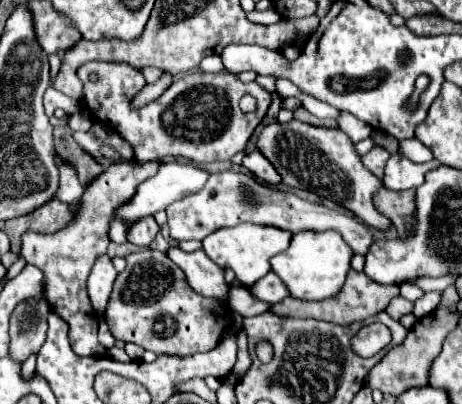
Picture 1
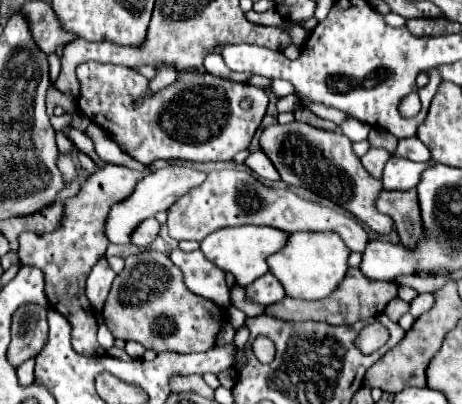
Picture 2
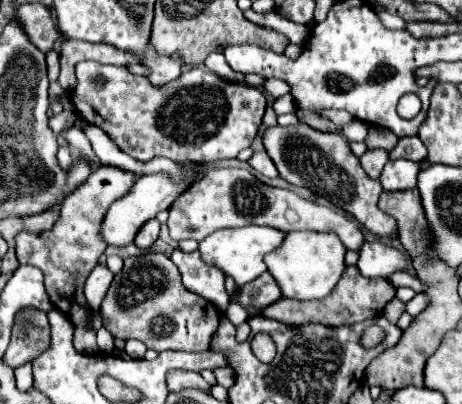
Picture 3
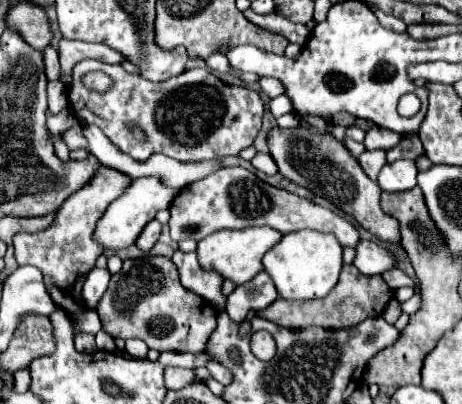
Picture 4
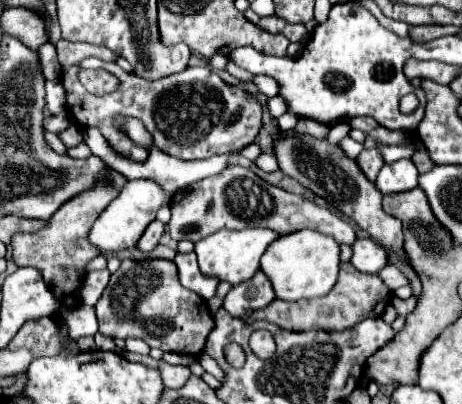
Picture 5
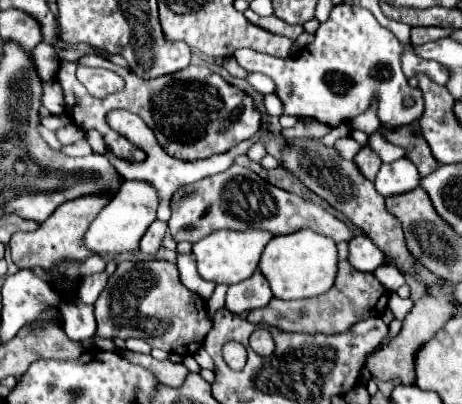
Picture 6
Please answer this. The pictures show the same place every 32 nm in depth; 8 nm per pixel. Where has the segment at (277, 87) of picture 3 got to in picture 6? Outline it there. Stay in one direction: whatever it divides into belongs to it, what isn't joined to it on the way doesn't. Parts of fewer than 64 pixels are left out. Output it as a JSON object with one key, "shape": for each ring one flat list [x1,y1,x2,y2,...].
{"shape":[[250,72,250,74,246,76,246,82,248,82,254,90,258,90,260,94,270,94,270,92,274,92,274,82,272,82,268,76,264,76,264,74]]}

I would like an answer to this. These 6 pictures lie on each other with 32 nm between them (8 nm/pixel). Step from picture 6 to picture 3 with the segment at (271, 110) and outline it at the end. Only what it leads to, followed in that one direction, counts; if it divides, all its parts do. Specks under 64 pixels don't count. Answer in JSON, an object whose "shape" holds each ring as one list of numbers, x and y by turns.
{"shape":[[286,94,286,96,276,98,276,100,274,100,274,104,272,104,272,108,274,108,276,116,286,114,286,112,294,112,294,104,292,104,292,98,290,98,288,94]]}

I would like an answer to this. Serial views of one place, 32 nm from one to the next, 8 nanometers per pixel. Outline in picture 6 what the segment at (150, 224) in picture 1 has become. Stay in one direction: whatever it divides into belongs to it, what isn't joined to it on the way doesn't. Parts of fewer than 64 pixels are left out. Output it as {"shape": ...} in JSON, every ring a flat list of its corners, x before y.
{"shape":[[154,220,152,226,146,230,144,238,140,240,140,250,142,250,144,254,156,254,156,252,162,248,164,234,166,234,166,222]]}

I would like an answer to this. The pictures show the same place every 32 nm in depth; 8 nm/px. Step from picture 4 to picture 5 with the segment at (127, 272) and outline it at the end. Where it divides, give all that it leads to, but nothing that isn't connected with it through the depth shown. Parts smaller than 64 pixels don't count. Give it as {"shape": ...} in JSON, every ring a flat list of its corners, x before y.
{"shape":[[156,258,144,262,124,260,96,302,96,316,100,324,98,332,108,338,142,338,150,348,192,356,202,352,214,328,206,300,180,284,174,262]]}

